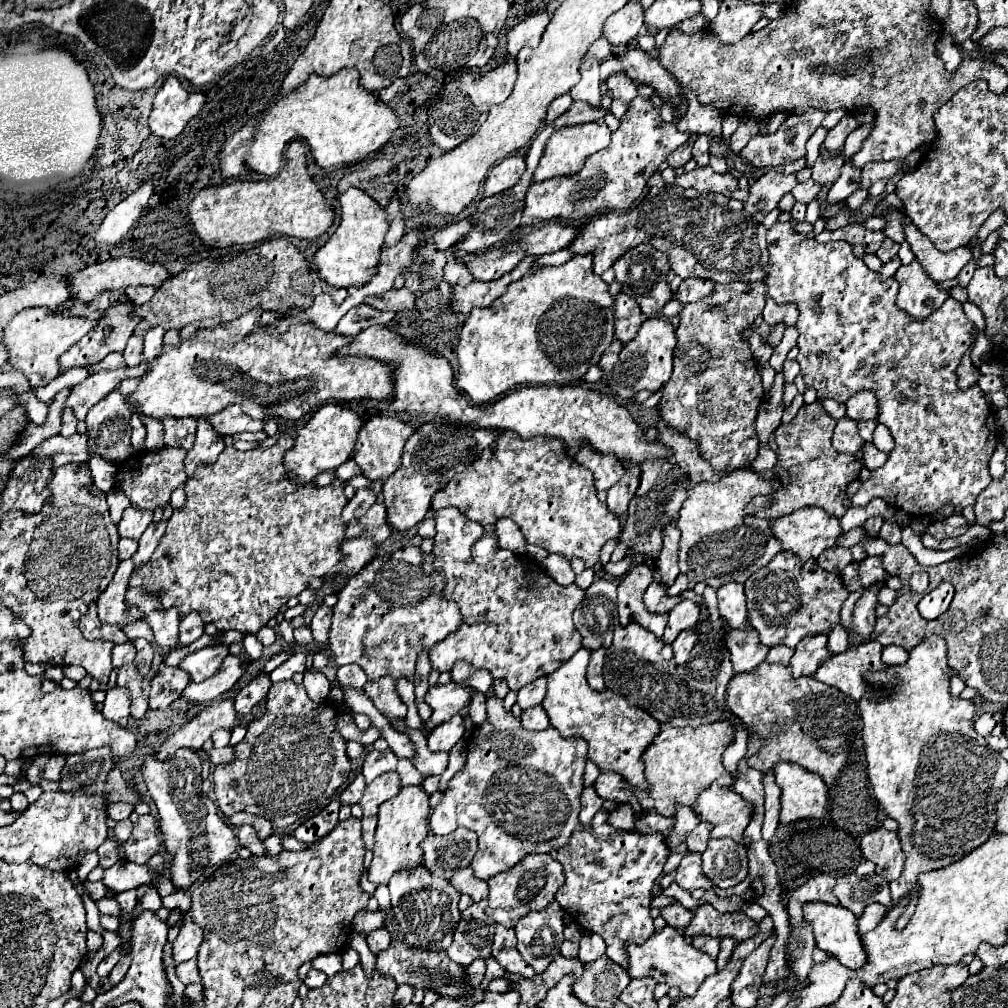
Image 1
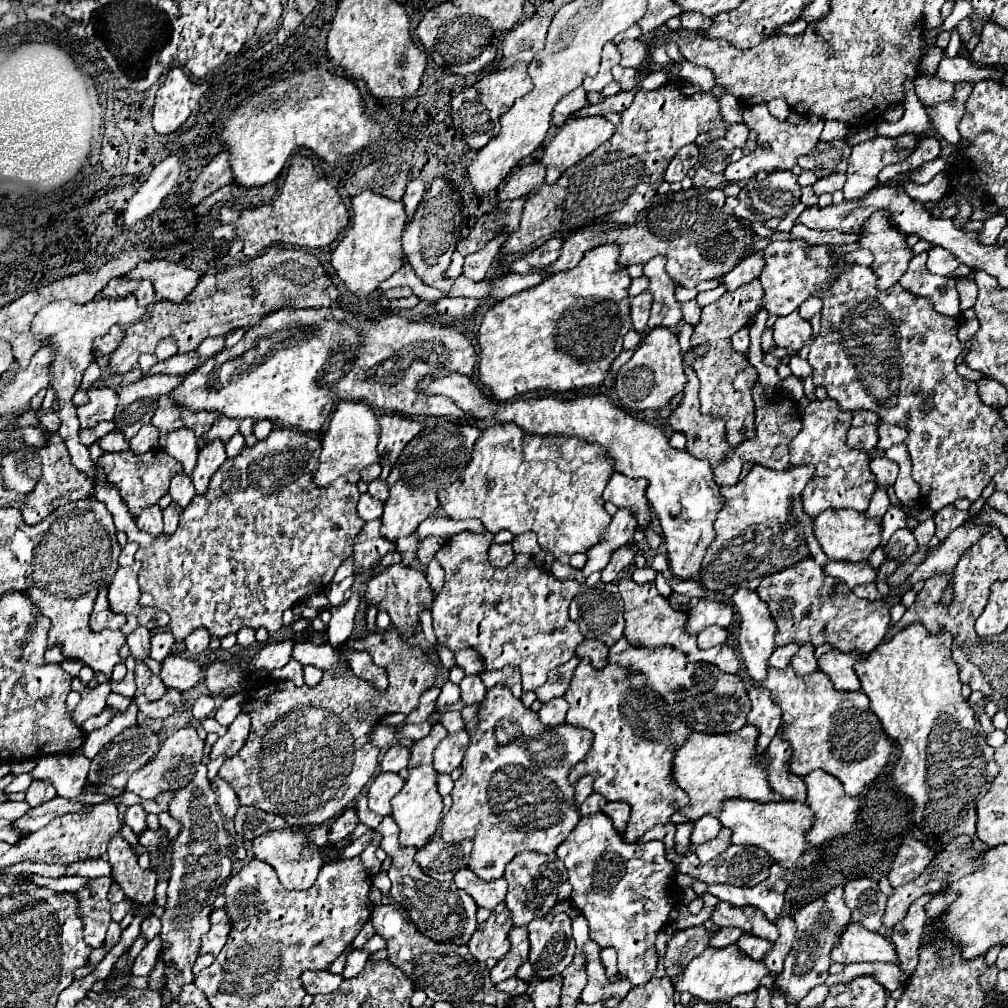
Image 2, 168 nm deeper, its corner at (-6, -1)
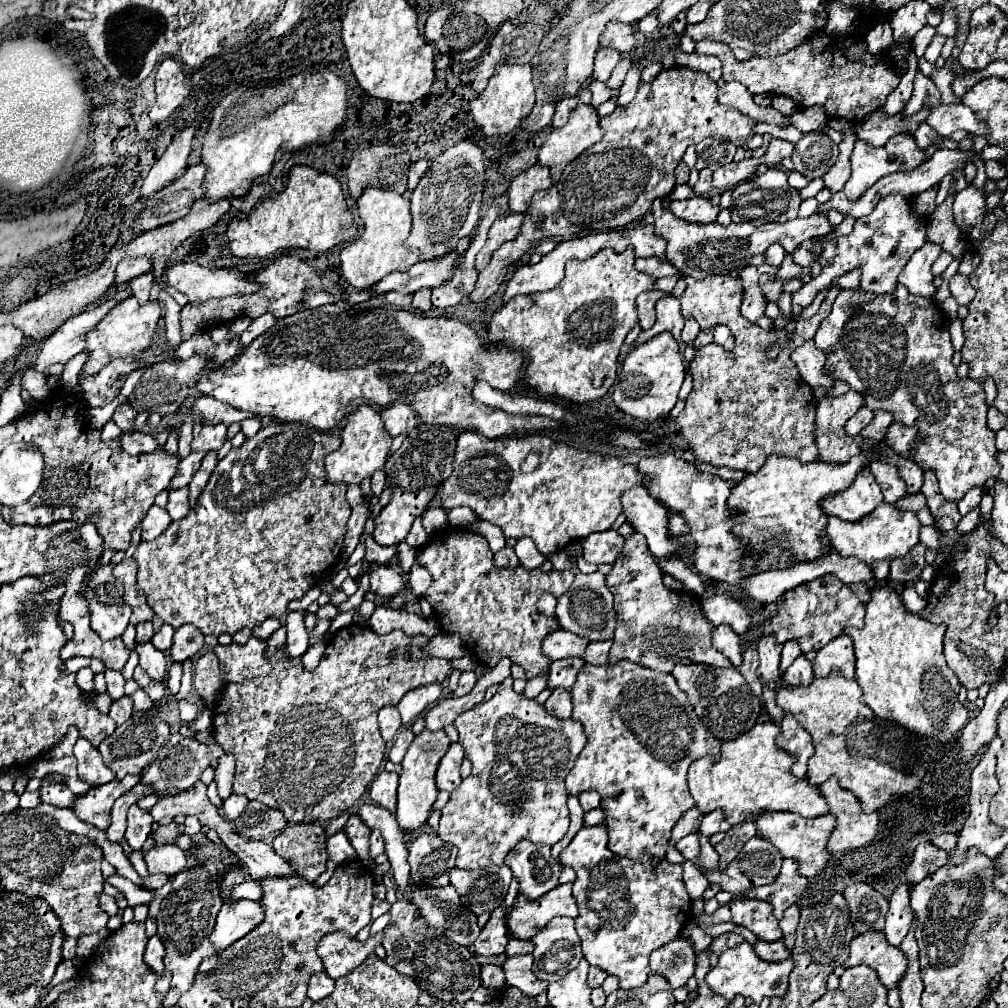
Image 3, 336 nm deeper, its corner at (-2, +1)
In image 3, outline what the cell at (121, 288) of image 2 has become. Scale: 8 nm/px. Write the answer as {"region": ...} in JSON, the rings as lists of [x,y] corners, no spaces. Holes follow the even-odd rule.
{"region":[[[148,259],[122,261],[122,263],[118,263],[118,269],[116,269],[116,283],[124,285],[124,283],[128,283],[148,271],[152,271],[152,261],[148,261]]]}

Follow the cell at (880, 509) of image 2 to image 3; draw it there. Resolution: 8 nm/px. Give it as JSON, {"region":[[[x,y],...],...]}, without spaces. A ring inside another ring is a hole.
{"region":[[[918,493],[918,495],[914,495],[914,497],[906,497],[906,499],[896,501],[894,507],[902,509],[902,511],[918,511],[918,509],[926,507],[926,501],[924,501],[924,495]]]}

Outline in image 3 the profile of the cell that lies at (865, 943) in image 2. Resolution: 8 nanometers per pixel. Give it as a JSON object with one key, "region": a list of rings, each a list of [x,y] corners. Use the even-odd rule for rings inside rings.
{"region":[[[866,931],[864,935],[856,935],[850,943],[850,957],[844,967],[856,967],[862,963],[872,967],[886,987],[896,987],[906,971],[906,955],[890,945],[880,931]]]}

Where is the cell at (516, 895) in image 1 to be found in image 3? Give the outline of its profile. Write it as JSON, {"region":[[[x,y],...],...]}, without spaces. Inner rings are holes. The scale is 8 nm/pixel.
{"region":[[[520,841],[508,855],[506,855],[506,861],[504,861],[512,873],[514,873],[514,879],[518,879],[518,895],[530,899],[530,901],[536,901],[540,899],[542,895],[546,895],[548,891],[552,891],[556,885],[558,885],[558,877],[562,873],[562,865],[552,857],[552,847],[550,845],[534,845],[530,841]]]}

